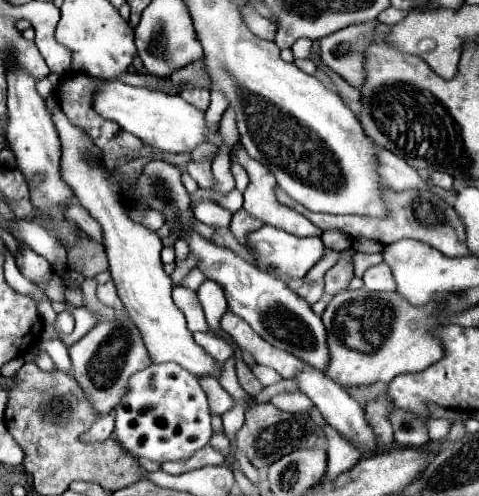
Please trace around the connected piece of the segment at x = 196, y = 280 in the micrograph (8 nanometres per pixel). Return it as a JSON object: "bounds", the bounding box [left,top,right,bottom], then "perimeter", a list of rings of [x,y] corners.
{"bounds":[181,268,206,291],"perimeter":[[[195,268],[188,274],[181,286],[196,291],[205,280],[206,277],[201,270],[199,268]]]}

